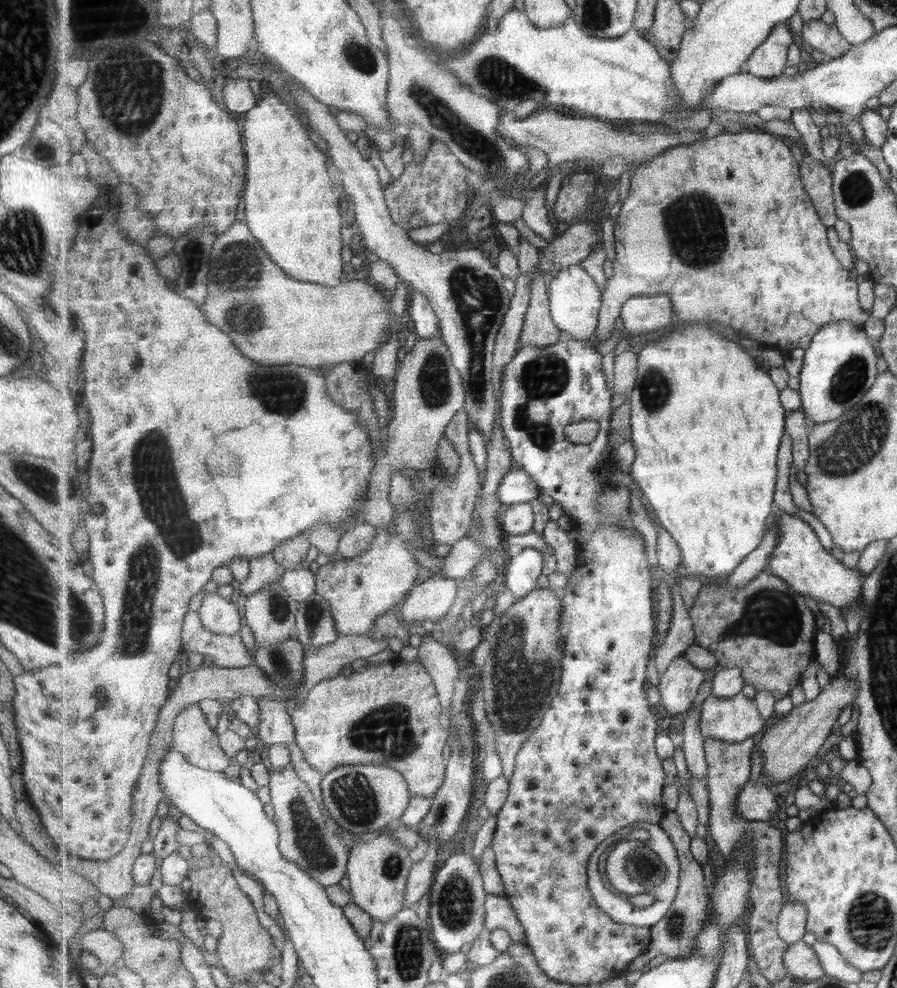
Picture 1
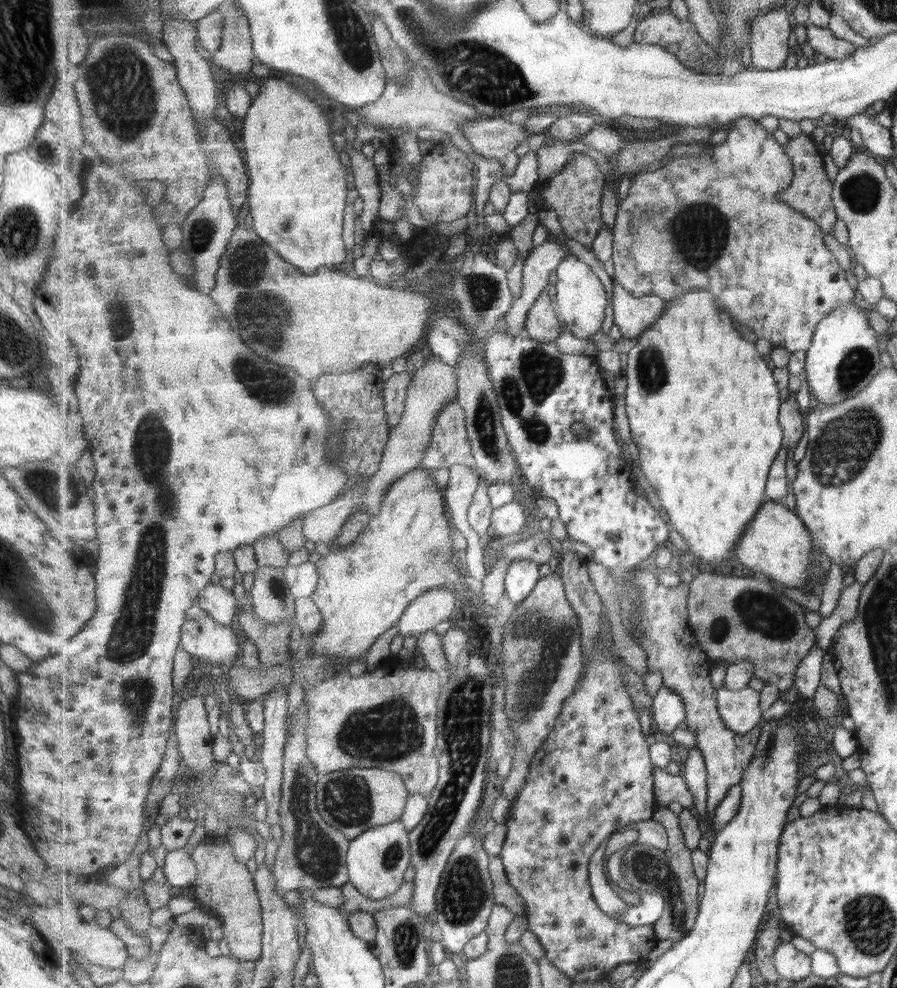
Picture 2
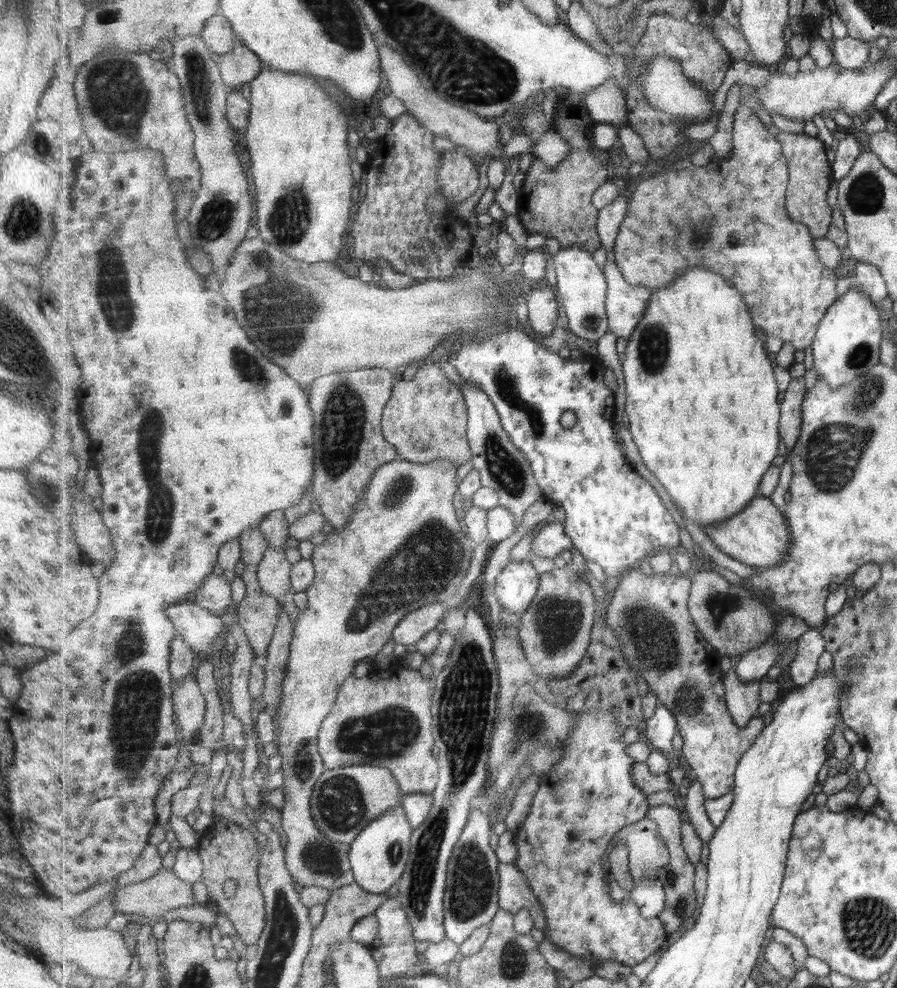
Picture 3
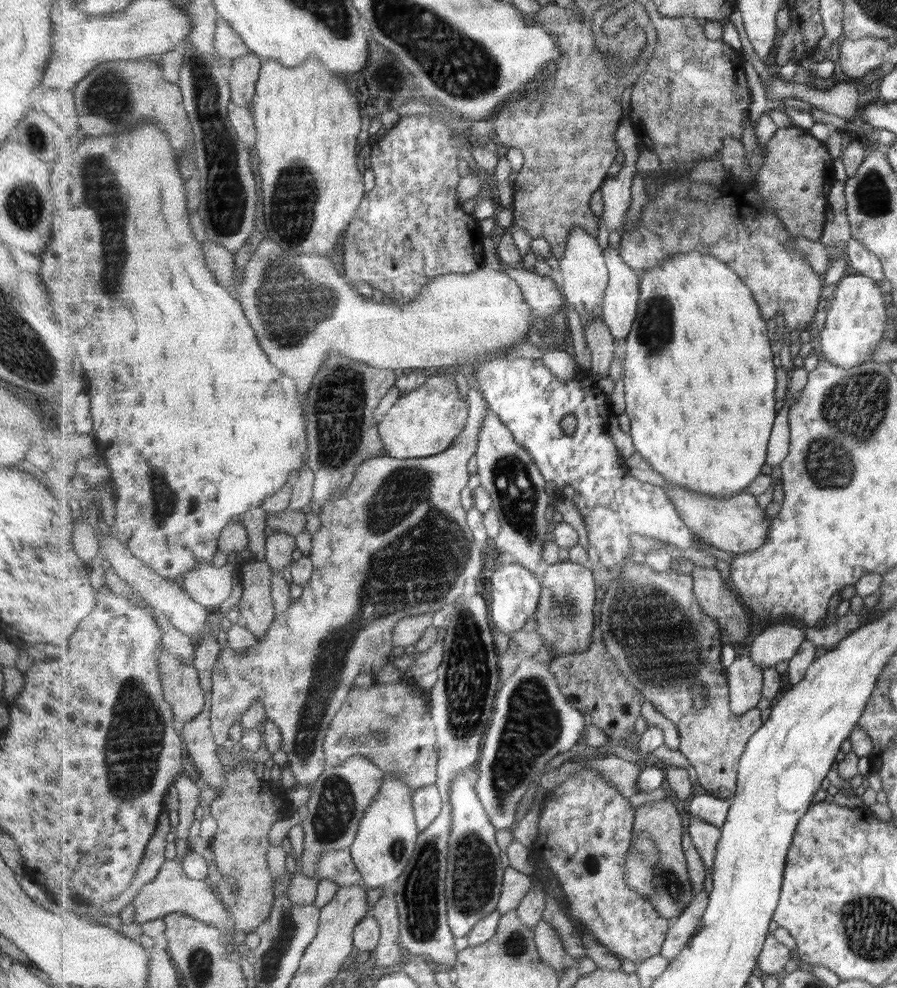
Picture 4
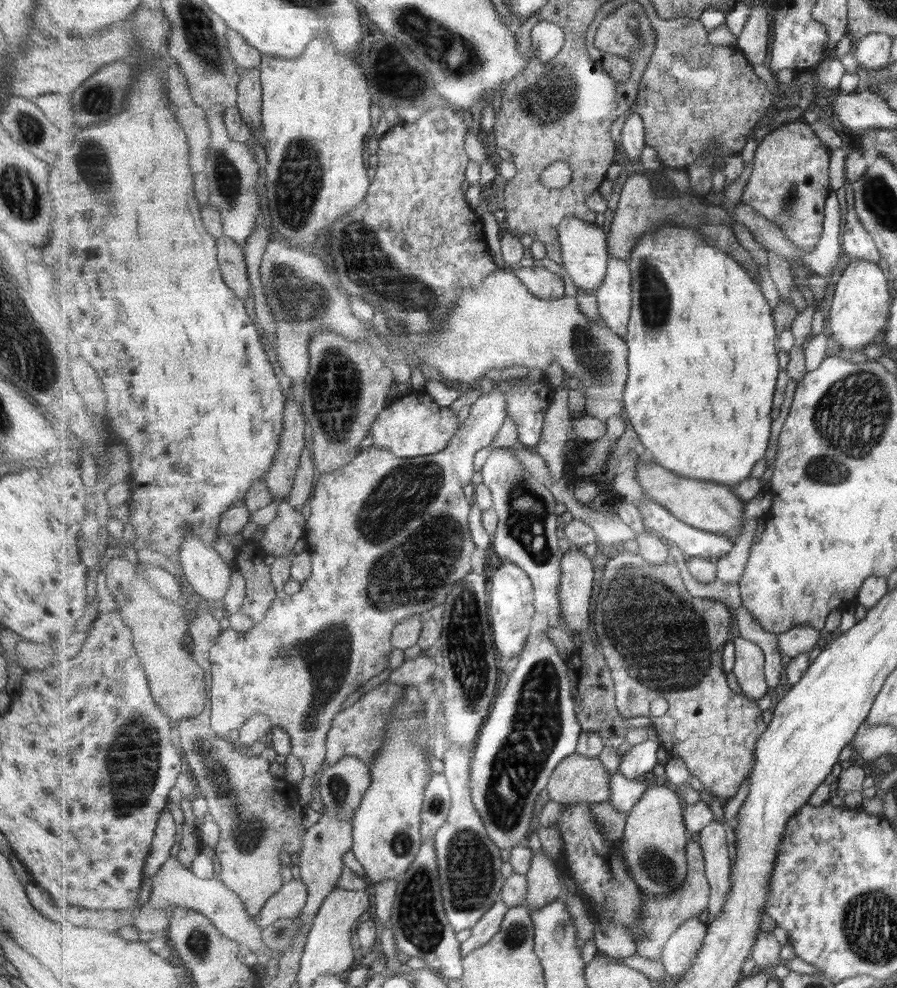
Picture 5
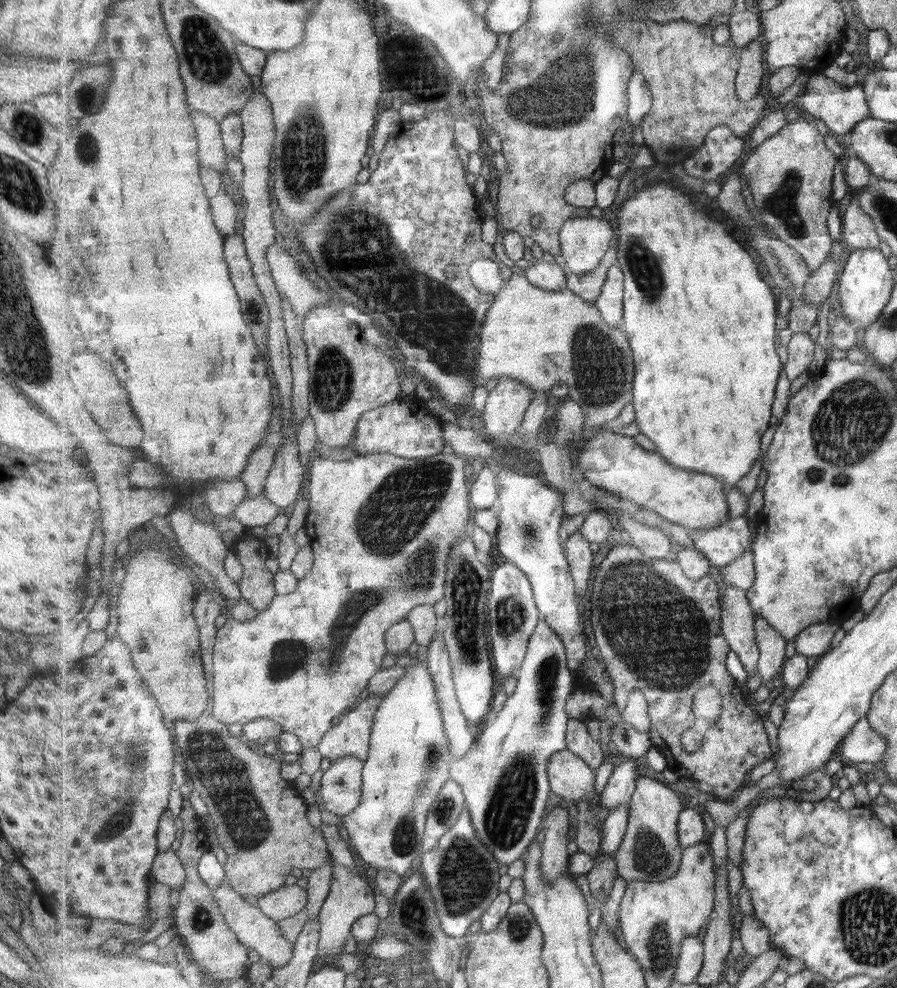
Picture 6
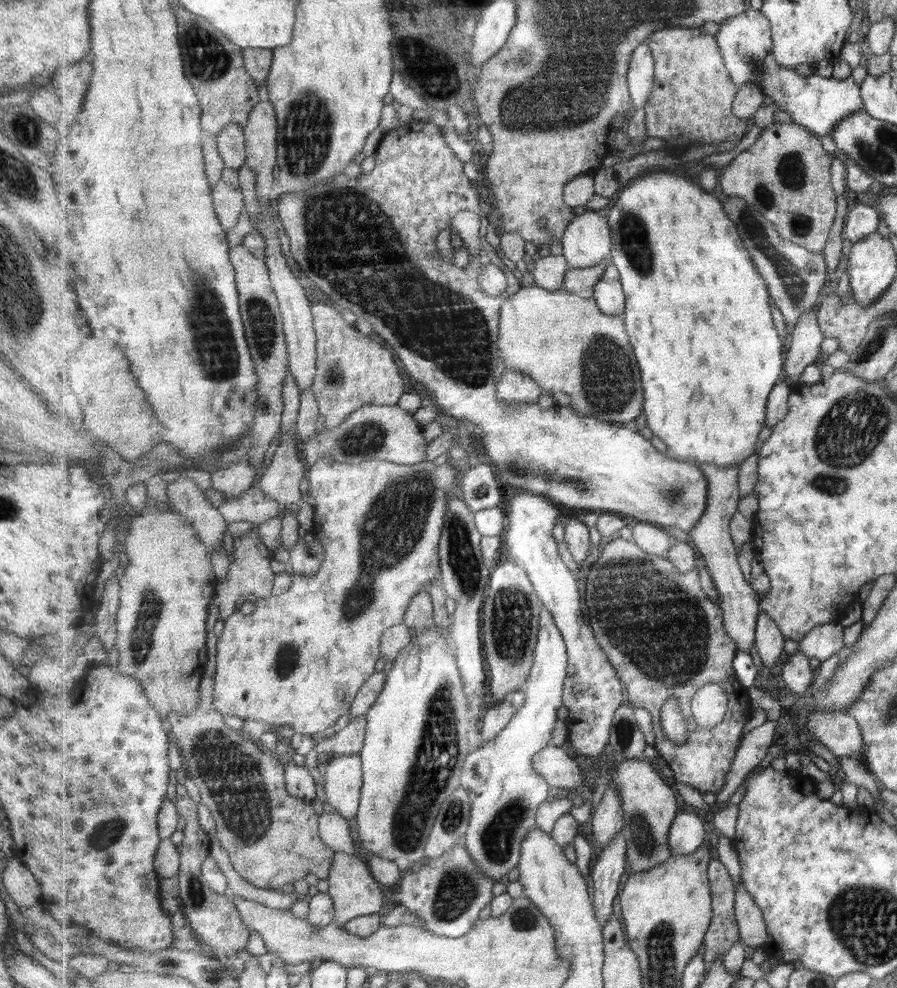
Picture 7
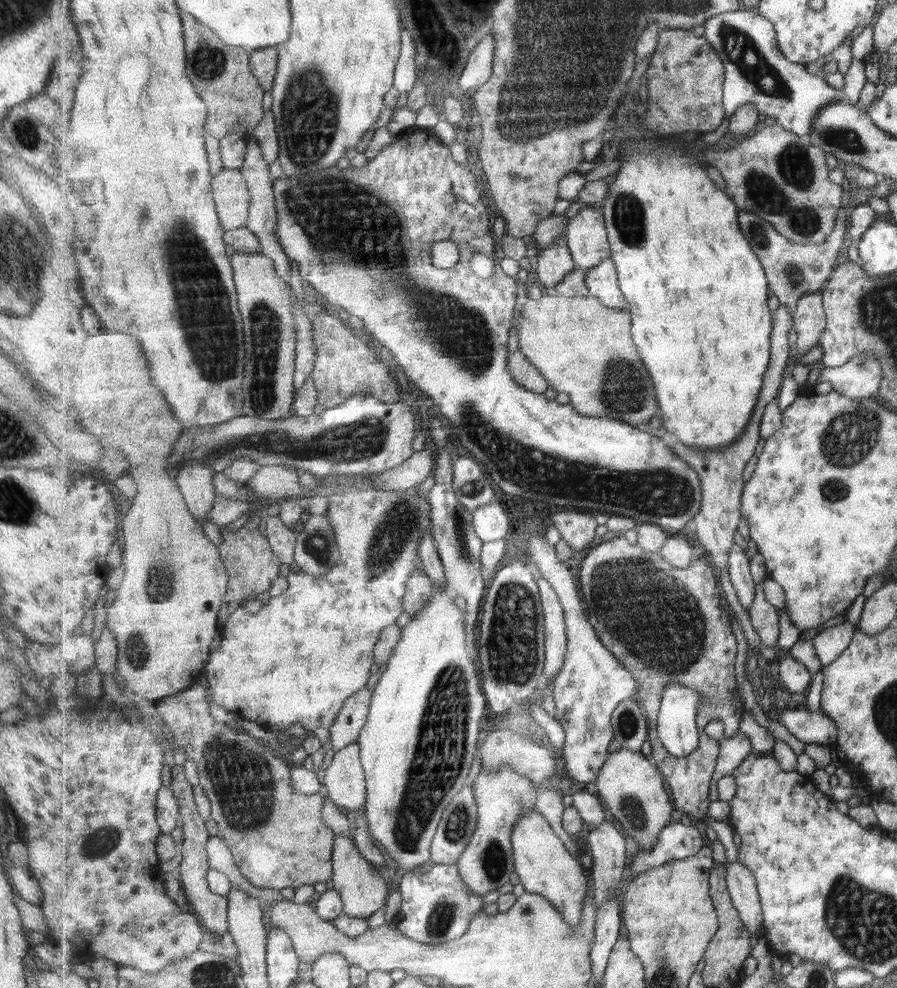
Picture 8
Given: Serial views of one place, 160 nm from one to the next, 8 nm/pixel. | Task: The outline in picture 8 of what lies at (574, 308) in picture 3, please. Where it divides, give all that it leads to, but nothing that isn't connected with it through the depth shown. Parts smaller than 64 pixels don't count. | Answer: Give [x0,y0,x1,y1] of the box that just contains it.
[565,207,612,270]

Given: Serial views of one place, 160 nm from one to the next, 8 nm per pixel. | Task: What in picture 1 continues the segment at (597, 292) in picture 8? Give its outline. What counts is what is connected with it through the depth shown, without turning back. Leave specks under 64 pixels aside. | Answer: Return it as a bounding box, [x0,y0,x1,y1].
[621,294,677,336]

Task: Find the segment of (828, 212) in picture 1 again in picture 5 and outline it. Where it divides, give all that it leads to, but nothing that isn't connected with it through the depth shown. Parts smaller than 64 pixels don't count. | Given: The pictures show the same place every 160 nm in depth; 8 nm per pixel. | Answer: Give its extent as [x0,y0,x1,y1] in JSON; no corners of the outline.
[743,120,831,254]

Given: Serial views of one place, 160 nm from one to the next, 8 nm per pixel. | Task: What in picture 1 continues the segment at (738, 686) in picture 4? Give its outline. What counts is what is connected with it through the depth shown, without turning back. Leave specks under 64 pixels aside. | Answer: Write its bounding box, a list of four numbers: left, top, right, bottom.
[700,693,766,743]

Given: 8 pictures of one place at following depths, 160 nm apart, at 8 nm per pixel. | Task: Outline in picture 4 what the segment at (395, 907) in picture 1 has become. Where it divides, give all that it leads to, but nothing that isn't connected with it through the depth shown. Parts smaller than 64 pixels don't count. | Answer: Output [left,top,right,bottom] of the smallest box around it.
[349,773,421,889]

